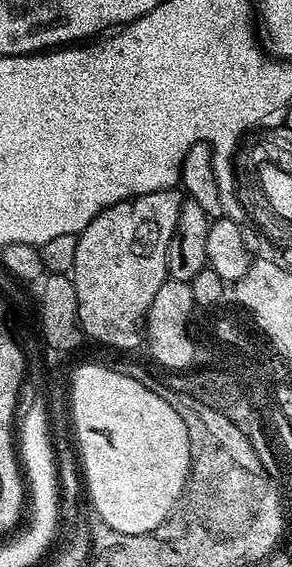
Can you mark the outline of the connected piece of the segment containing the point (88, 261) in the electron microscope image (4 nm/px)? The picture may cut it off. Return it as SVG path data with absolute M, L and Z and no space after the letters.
M167 188L166 190L158 190L154 194L142 194L135 196L132 200L123 200L114 206L104 209L93 218L93 220L84 228L84 231L76 236L78 242L78 251L74 254L74 266L70 273L70 279L74 290L78 294L78 318L80 319L80 327L86 334L98 337L98 342L102 346L112 348L132 348L136 343L141 343L142 329L145 327L148 311L154 302L154 294L158 294L158 290L169 279L168 267L166 266L166 250L170 246L170 238L174 234L174 226L178 226L178 210L182 206L185 197L181 195L176 188Z

